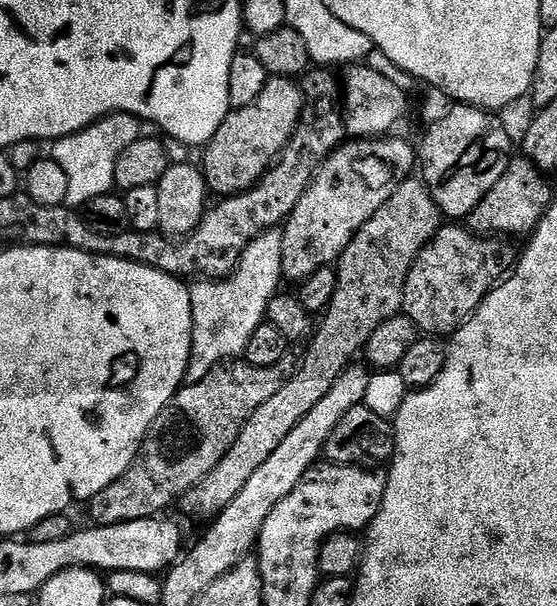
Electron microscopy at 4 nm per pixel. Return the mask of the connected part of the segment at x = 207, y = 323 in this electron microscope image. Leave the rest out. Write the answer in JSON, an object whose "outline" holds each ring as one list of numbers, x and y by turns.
{"outline":[[275,228,267,230,265,234,255,238,242,253,233,274,229,278,217,280,198,280,189,287,190,303,192,304,192,352,190,353,189,373,201,376,212,372,214,367,222,365,227,360,237,359,245,355,248,340,252,340,252,332,260,328,260,324,267,321,267,310,274,295,279,293,278,286,284,282,282,272,282,231]]}

